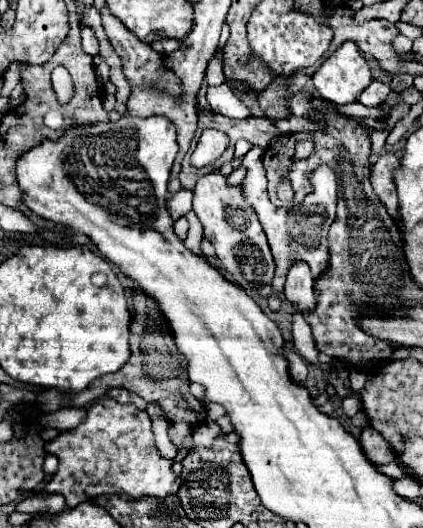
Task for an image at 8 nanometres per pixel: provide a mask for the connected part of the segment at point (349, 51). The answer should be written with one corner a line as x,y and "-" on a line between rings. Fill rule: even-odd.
344,42
332,56
324,60
324,64
314,72
312,84
316,86
316,92
320,98
326,98
334,104
352,104
360,98
360,94
366,90
366,86
372,82
370,66
362,52
358,52
356,42

